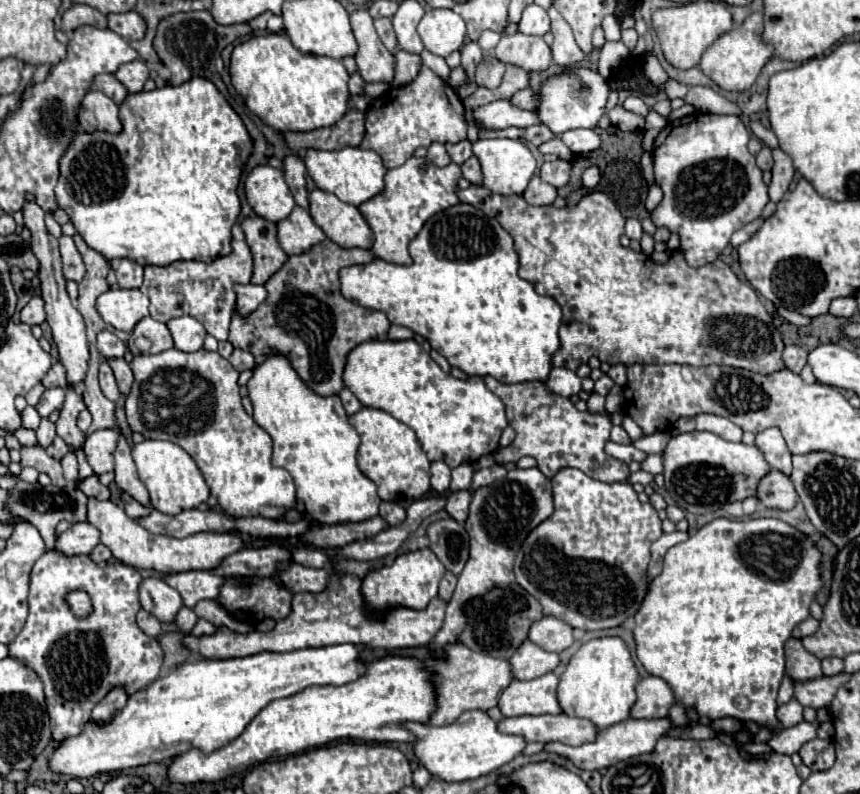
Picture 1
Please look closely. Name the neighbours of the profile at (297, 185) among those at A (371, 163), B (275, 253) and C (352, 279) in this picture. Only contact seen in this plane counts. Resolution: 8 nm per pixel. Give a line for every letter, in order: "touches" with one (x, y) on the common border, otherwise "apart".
A: touches (304, 164)
B: apart
C: apart

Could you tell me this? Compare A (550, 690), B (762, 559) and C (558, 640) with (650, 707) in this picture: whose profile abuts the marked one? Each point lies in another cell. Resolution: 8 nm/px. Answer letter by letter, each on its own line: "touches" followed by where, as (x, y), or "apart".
A: apart
B: touches (666, 683)
C: apart

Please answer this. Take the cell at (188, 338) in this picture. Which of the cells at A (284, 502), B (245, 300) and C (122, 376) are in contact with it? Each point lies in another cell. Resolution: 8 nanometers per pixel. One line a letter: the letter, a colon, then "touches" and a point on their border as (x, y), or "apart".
A: touches (187, 351)
B: apart
C: apart

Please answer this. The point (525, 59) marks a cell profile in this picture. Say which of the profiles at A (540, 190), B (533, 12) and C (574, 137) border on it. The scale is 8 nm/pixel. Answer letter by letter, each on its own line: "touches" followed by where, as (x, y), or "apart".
A: apart
B: touches (531, 34)
C: apart

